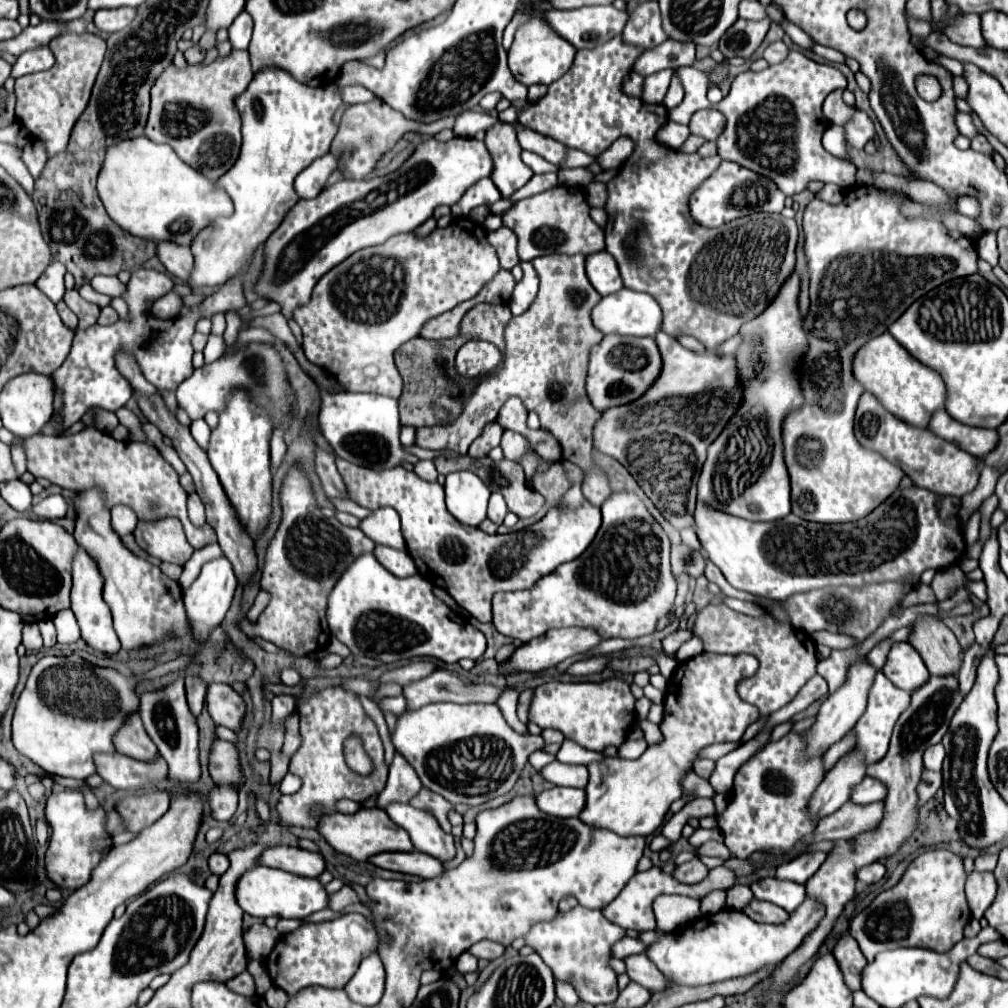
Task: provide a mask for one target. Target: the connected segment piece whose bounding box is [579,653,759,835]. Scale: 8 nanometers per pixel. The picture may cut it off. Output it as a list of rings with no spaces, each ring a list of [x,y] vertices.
[[[701,653],[701,655],[697,655],[697,657],[691,657],[691,661],[681,661],[681,663],[677,665],[677,669],[673,671],[673,677],[671,677],[671,681],[669,681],[669,683],[671,683],[671,685],[669,685],[671,701],[667,699],[667,703],[665,703],[665,715],[663,715],[663,721],[661,721],[661,725],[659,725],[659,727],[661,727],[661,733],[663,733],[663,741],[661,741],[661,743],[655,743],[655,745],[649,745],[647,751],[645,751],[639,759],[635,759],[635,761],[619,759],[619,757],[607,757],[607,759],[603,759],[603,761],[599,761],[599,763],[591,763],[591,765],[589,765],[589,783],[587,783],[587,789],[585,789],[585,791],[587,791],[587,805],[585,805],[585,809],[581,811],[579,819],[583,819],[583,823],[587,823],[587,825],[611,829],[611,831],[615,831],[615,833],[619,833],[619,835],[651,835],[651,833],[663,823],[663,819],[665,819],[665,815],[667,815],[671,803],[683,795],[681,781],[683,781],[683,777],[685,777],[689,771],[693,771],[693,763],[695,763],[695,759],[699,757],[699,751],[705,749],[707,745],[713,745],[713,743],[739,741],[739,739],[743,737],[745,729],[747,729],[751,723],[755,723],[755,721],[759,719],[759,709],[755,709],[755,707],[749,705],[749,703],[743,703],[743,701],[737,697],[737,691],[735,691],[737,681],[743,679],[743,677],[753,675],[753,671],[757,671],[757,667],[759,667],[759,661],[757,661],[753,655],[747,655],[747,653],[739,653],[739,655]]]

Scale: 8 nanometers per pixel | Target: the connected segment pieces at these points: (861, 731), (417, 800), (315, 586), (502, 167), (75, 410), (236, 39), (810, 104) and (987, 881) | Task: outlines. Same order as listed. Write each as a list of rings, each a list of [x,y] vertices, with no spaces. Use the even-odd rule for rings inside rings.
[[[879,671],[873,687],[869,691],[869,703],[867,703],[867,711],[863,713],[863,717],[857,721],[855,729],[857,729],[857,747],[865,753],[865,763],[875,763],[879,761],[889,747],[889,739],[891,739],[891,731],[895,721],[899,719],[899,715],[903,713],[903,709],[909,705],[911,695],[899,687],[895,687],[891,681],[887,681],[887,677]]]
[[[421,789],[419,795],[411,799],[411,805],[413,805],[415,809],[423,809],[423,811],[433,813],[433,817],[439,821],[441,829],[447,831],[447,833],[451,833],[451,823],[447,821],[447,813],[449,813],[451,809],[455,809],[455,811],[459,811],[459,813],[465,813],[465,811],[467,811],[465,805],[451,805],[451,803],[447,803],[447,799],[439,797],[437,793],[431,793],[431,791],[427,791],[427,789]]]
[[[291,469],[283,483],[281,507],[281,525],[267,549],[261,577],[261,587],[271,593],[271,601],[256,623],[244,620],[239,627],[250,638],[260,637],[293,655],[309,655],[329,643],[331,635],[323,631],[323,619],[335,581],[359,555],[371,553],[375,543],[359,529],[325,521],[321,509],[315,507],[311,485],[299,469]]]
[[[509,123],[491,127],[485,135],[485,145],[493,159],[491,179],[501,195],[511,195],[533,177],[533,171],[521,161],[521,147]]]
[[[135,269],[131,273],[131,281],[127,283],[127,293],[123,299],[129,305],[131,321],[117,321],[109,327],[93,325],[87,329],[77,329],[71,351],[63,365],[51,375],[55,387],[61,391],[61,409],[57,411],[61,417],[61,425],[69,427],[77,423],[83,413],[91,407],[101,407],[107,411],[117,411],[127,403],[127,379],[115,367],[115,351],[121,347],[133,353],[141,365],[141,371],[147,381],[151,381],[157,389],[175,391],[181,381],[185,381],[193,373],[191,357],[191,335],[195,333],[195,323],[199,313],[191,313],[187,317],[175,317],[169,321],[155,319],[149,313],[147,301],[155,301],[171,291],[171,279],[165,273],[153,269]]]
[[[241,11],[229,29],[229,41],[231,41],[233,49],[247,49],[249,47],[251,29],[253,29],[251,15],[247,11]]]
[[[791,51],[783,63],[771,65],[759,73],[745,71],[737,75],[729,95],[717,104],[706,98],[709,78],[705,72],[693,67],[679,67],[677,71],[685,95],[681,105],[669,111],[669,118],[687,125],[695,111],[719,109],[727,117],[727,127],[717,139],[721,159],[735,161],[775,181],[775,185],[789,197],[807,189],[809,181],[835,183],[839,187],[855,185],[855,165],[833,157],[821,145],[821,137],[829,127],[821,105],[831,91],[847,87],[847,79],[839,69],[817,63],[801,51]]]
[[[973,871],[967,877],[967,885],[965,885],[965,893],[967,893],[967,901],[972,917],[981,919],[985,909],[993,903],[995,893],[997,893],[997,883],[993,873],[977,873]]]

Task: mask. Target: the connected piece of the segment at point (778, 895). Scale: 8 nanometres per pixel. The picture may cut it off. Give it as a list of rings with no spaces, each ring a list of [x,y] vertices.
[[[765,877],[749,885],[753,895],[761,901],[771,901],[789,913],[795,911],[805,899],[805,887],[791,881],[779,881],[775,877]]]

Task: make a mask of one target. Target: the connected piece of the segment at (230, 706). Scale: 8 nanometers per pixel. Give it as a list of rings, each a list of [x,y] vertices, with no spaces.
[[[211,683],[207,689],[207,709],[215,725],[223,725],[235,733],[241,731],[245,717],[245,701],[225,683]]]

